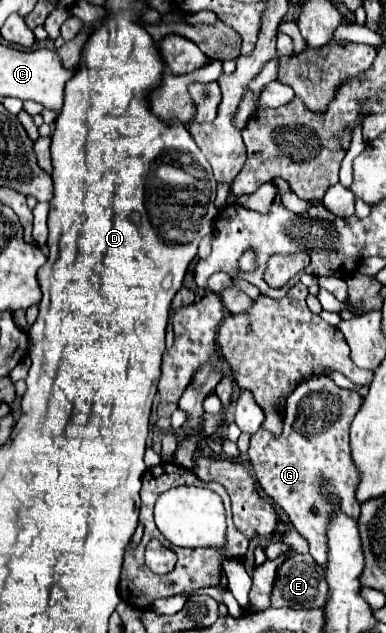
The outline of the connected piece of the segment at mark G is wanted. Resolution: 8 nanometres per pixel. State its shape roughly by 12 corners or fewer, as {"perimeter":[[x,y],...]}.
{"perimeter":[[327,377],[247,451],[259,485],[327,567],[327,499],[359,517],[349,425],[363,397]]}

